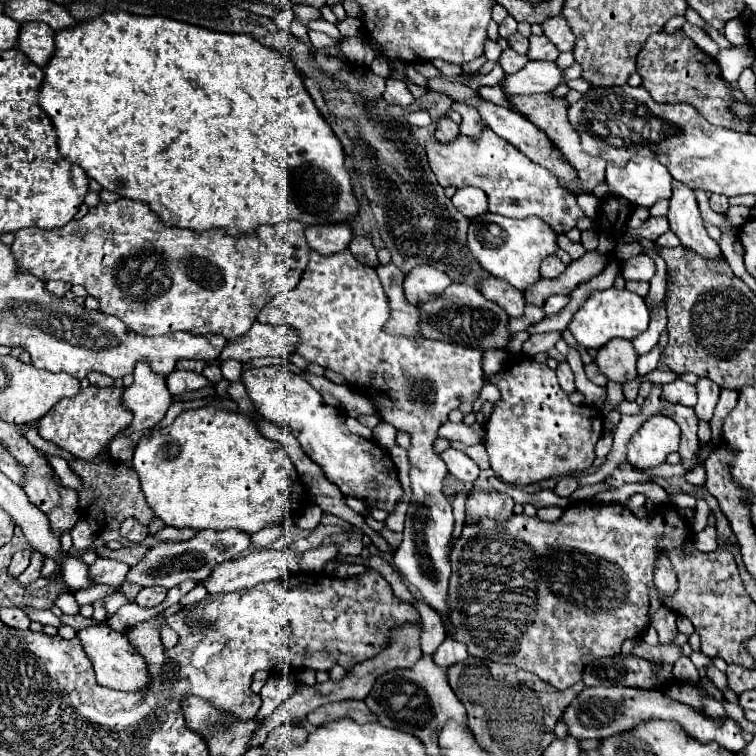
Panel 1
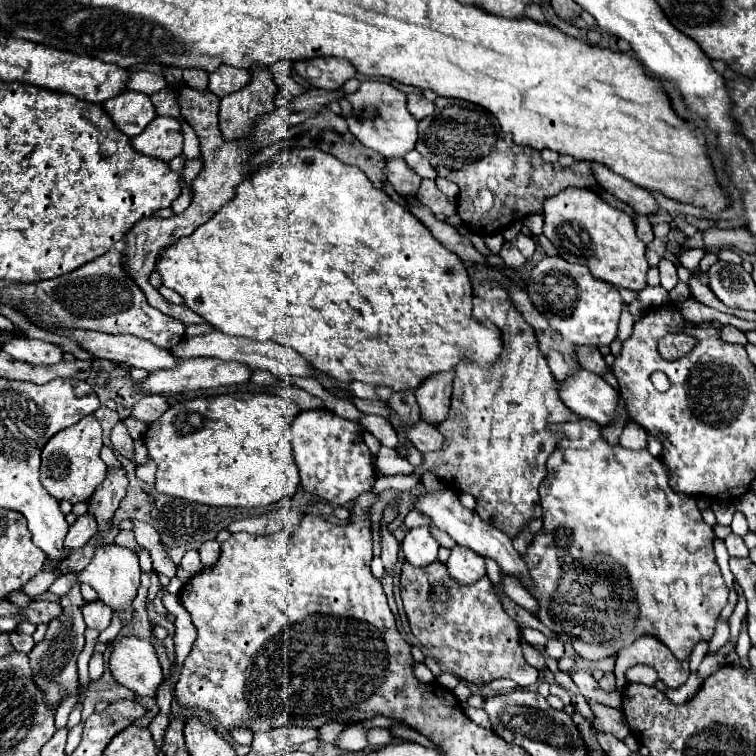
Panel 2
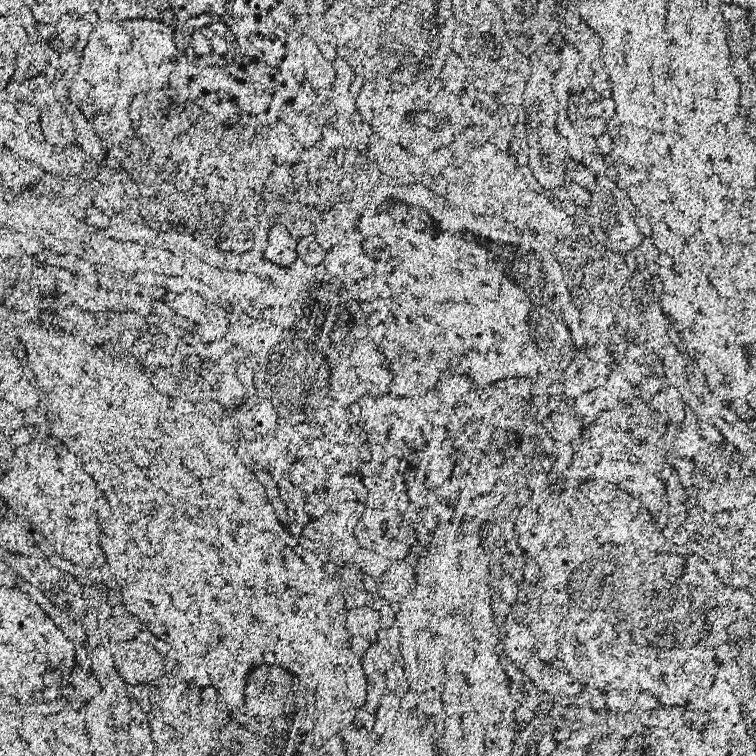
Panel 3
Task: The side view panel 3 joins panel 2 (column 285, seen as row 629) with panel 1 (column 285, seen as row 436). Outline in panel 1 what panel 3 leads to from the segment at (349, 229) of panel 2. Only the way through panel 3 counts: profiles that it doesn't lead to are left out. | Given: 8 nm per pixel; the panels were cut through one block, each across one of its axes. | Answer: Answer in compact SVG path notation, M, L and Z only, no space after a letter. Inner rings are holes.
M122 10L106 12L104 16L90 22L80 22L80 26L56 34L54 40L56 52L44 68L44 84L38 94L38 104L54 124L60 154L72 164L78 164L104 190L116 192L122 198L146 202L166 226L188 228L194 232L222 228L226 230L226 234L240 238L240 234L254 236L256 228L264 224L276 226L286 220L298 220L306 226L340 222L352 224L352 220L358 216L358 200L352 192L350 174L344 164L344 148L314 106L294 64L290 64L278 50L264 48L248 34L216 34L212 30L200 30L200 26L172 22L170 18L134 16L124 14Z

